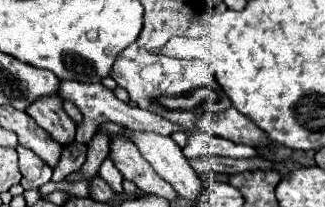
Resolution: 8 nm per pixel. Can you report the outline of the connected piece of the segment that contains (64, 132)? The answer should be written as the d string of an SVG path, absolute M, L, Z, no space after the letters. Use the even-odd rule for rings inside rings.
M58 94L42 96L34 100L26 110L52 138L56 138L60 144L74 142L76 124L70 120L70 116L62 110L62 100Z

